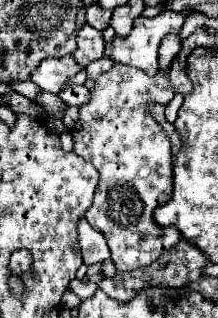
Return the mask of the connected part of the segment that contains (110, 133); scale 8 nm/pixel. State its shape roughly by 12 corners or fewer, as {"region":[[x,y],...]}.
{"region":[[115,64],[71,136],[101,174],[85,218],[117,272],[181,240],[153,210],[171,198],[169,136],[149,113],[175,94],[165,72]]}

